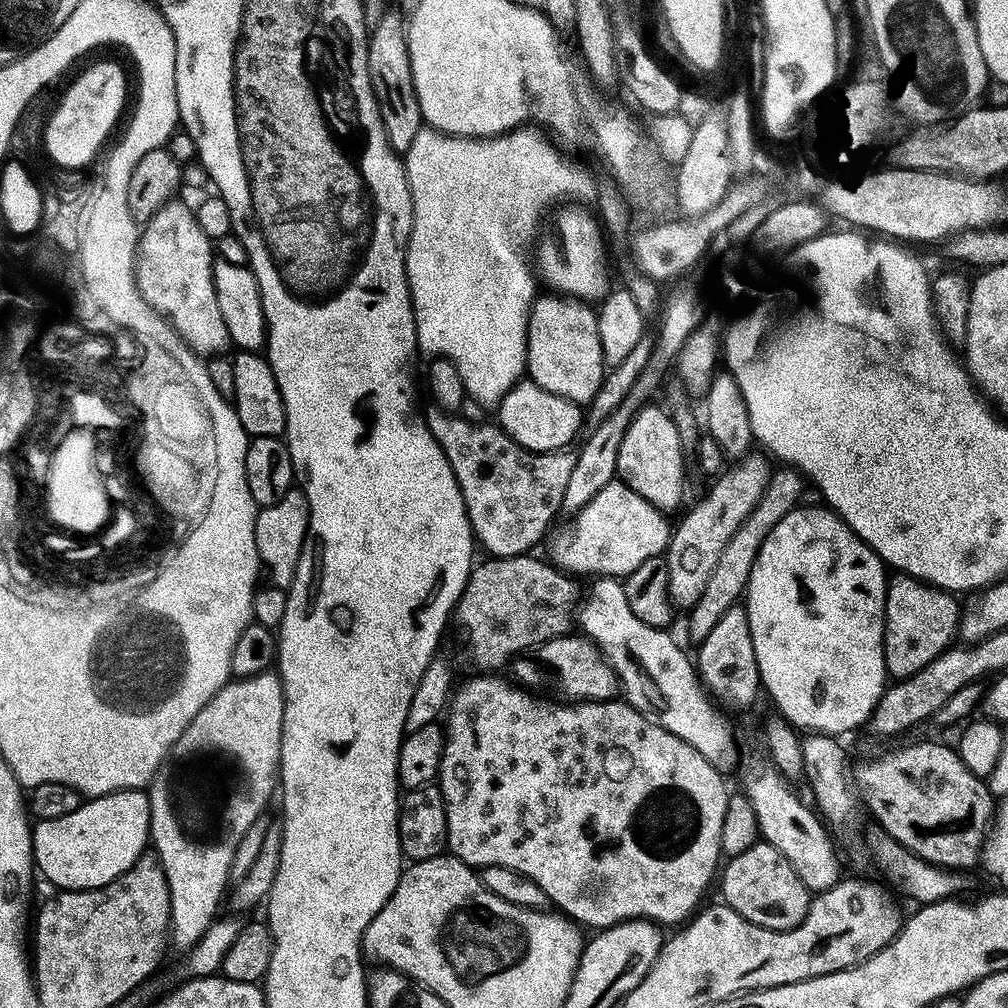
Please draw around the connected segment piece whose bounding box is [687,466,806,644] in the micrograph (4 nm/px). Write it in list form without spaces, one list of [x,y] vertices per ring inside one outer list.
[[[780,466],[773,471],[758,505],[750,512],[746,522],[738,528],[734,537],[727,543],[726,549],[719,556],[714,573],[707,580],[703,592],[699,596],[698,602],[692,609],[689,609],[687,615],[689,616],[688,634],[694,644],[704,641],[707,634],[714,630],[714,626],[718,624],[718,619],[722,618],[722,614],[739,601],[737,598],[739,595],[741,597],[747,589],[750,570],[753,568],[758,550],[761,548],[766,534],[781,521],[782,517],[797,507],[804,488],[806,489],[806,482],[803,473],[797,471],[795,467]]]

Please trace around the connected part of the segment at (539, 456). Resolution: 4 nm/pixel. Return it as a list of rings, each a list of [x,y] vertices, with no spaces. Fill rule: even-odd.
[[[443,410],[427,413],[430,434],[442,446],[446,458],[450,462],[450,470],[454,470],[454,478],[462,490],[464,505],[470,518],[472,535],[475,543],[488,551],[492,558],[506,556],[523,556],[531,553],[532,548],[548,532],[556,512],[563,506],[563,495],[567,482],[573,473],[577,453],[571,447],[560,448],[557,452],[531,452],[514,442],[504,433],[504,429],[495,423],[469,420],[464,414],[449,414]]]

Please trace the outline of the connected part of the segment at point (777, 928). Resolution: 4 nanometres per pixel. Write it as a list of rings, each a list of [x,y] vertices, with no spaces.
[[[758,842],[750,846],[750,850],[731,857],[727,863],[723,865],[719,877],[720,892],[724,895],[721,897],[723,903],[732,907],[742,918],[775,932],[789,931],[806,918],[810,901],[808,888],[802,878],[798,878],[794,866],[790,866],[788,859],[775,846]]]

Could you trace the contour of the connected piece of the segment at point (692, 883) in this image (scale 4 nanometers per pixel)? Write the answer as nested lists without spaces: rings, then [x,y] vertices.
[[[476,676],[459,688],[460,685],[451,693],[450,703],[446,708],[448,724],[444,728],[444,749],[438,773],[438,787],[446,810],[446,848],[451,855],[476,870],[486,866],[506,866],[530,878],[553,905],[557,904],[555,907],[563,915],[585,929],[603,930],[621,924],[624,920],[643,919],[660,926],[680,926],[701,907],[700,899],[703,898],[712,875],[713,880],[717,875],[718,865],[722,860],[722,817],[726,814],[730,789],[724,785],[725,777],[719,769],[698,750],[694,750],[693,746],[668,733],[655,719],[649,718],[620,698],[551,704],[548,700],[535,700],[531,691],[517,686],[511,679],[503,680],[500,676]]]

